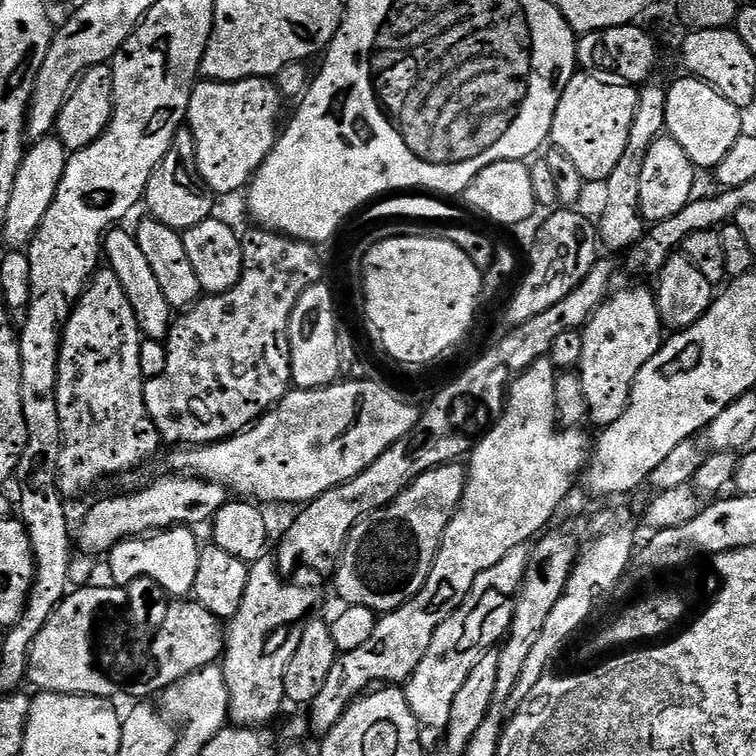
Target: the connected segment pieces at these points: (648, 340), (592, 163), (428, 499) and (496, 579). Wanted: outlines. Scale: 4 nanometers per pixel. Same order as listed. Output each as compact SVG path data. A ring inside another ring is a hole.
M651 287L613 291L582 329L581 360L578 365L582 394L586 394L588 420L607 426L618 422L628 405L638 370L654 358L666 329L660 323L656 294Z
M577 71L566 90L562 90L558 110L554 110L551 143L574 162L585 182L607 181L610 170L618 166L626 150L626 138L630 138L630 126L634 126L634 110L638 110L638 91L633 85Z
M453 462L444 464L441 468L431 468L429 472L419 476L405 492L396 495L395 500L391 500L385 508L375 508L368 515L361 516L359 522L350 530L334 573L336 592L344 599L343 603L366 606L375 609L378 614L383 614L393 612L408 600L413 600L422 590L422 586L426 586L426 578L430 578L430 570L446 534L446 526L456 513L456 507L460 505L467 481L463 463Z
M528 544L510 550L510 554L506 554L498 566L490 566L490 570L476 576L474 586L459 610L434 630L430 638L430 650L426 650L422 662L418 662L411 680L406 684L412 712L425 729L447 729L454 694L462 690L462 682L466 682L470 670L478 666L478 658L493 651L507 637L516 611L513 597L519 593L520 585L524 583L529 559Z

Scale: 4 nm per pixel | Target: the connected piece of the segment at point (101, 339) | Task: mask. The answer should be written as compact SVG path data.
M101 267L64 323L64 335L60 342L56 401L62 443L56 475L60 481L60 493L66 498L90 491L103 476L112 476L115 472L132 472L142 467L162 448L160 431L154 426L144 401L145 378L142 366L138 366L141 339L134 310L130 310L130 298L126 298L111 268Z

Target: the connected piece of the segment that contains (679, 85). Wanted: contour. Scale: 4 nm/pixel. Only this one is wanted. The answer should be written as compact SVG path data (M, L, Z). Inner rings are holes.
M685 75L684 80L676 80L667 85L666 98L666 132L682 150L686 150L686 158L695 164L697 169L715 170L718 162L730 154L730 146L738 142L738 138L745 131L741 109L736 108L718 94L706 82L696 77Z

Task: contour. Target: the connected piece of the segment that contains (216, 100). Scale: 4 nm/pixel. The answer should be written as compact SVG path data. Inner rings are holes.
M253 78L251 80L204 80L197 83L196 87L193 88L190 94L190 106L188 107L186 126L194 134L194 142L198 150L198 164L218 164L218 188L214 191L215 195L226 196L238 190L243 191L251 183L251 179L262 166L262 162L266 162L270 150L274 147L278 139L278 127L276 128L276 123L280 120L280 102L282 102L281 92L277 88L277 85L268 78Z

